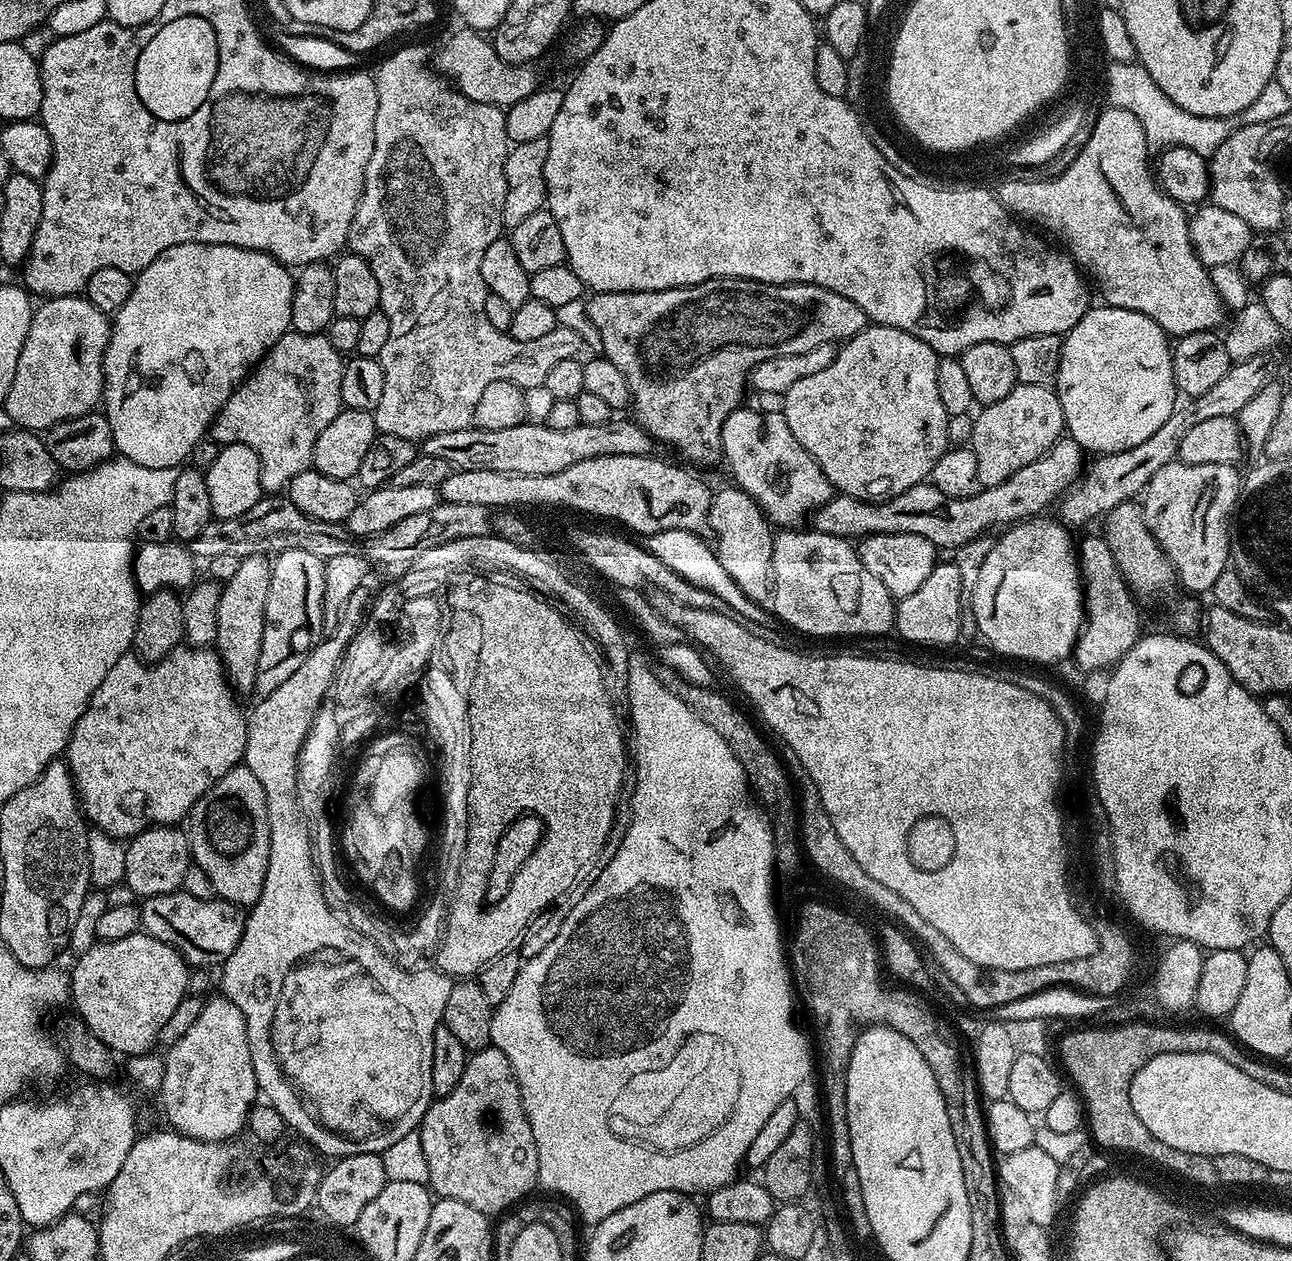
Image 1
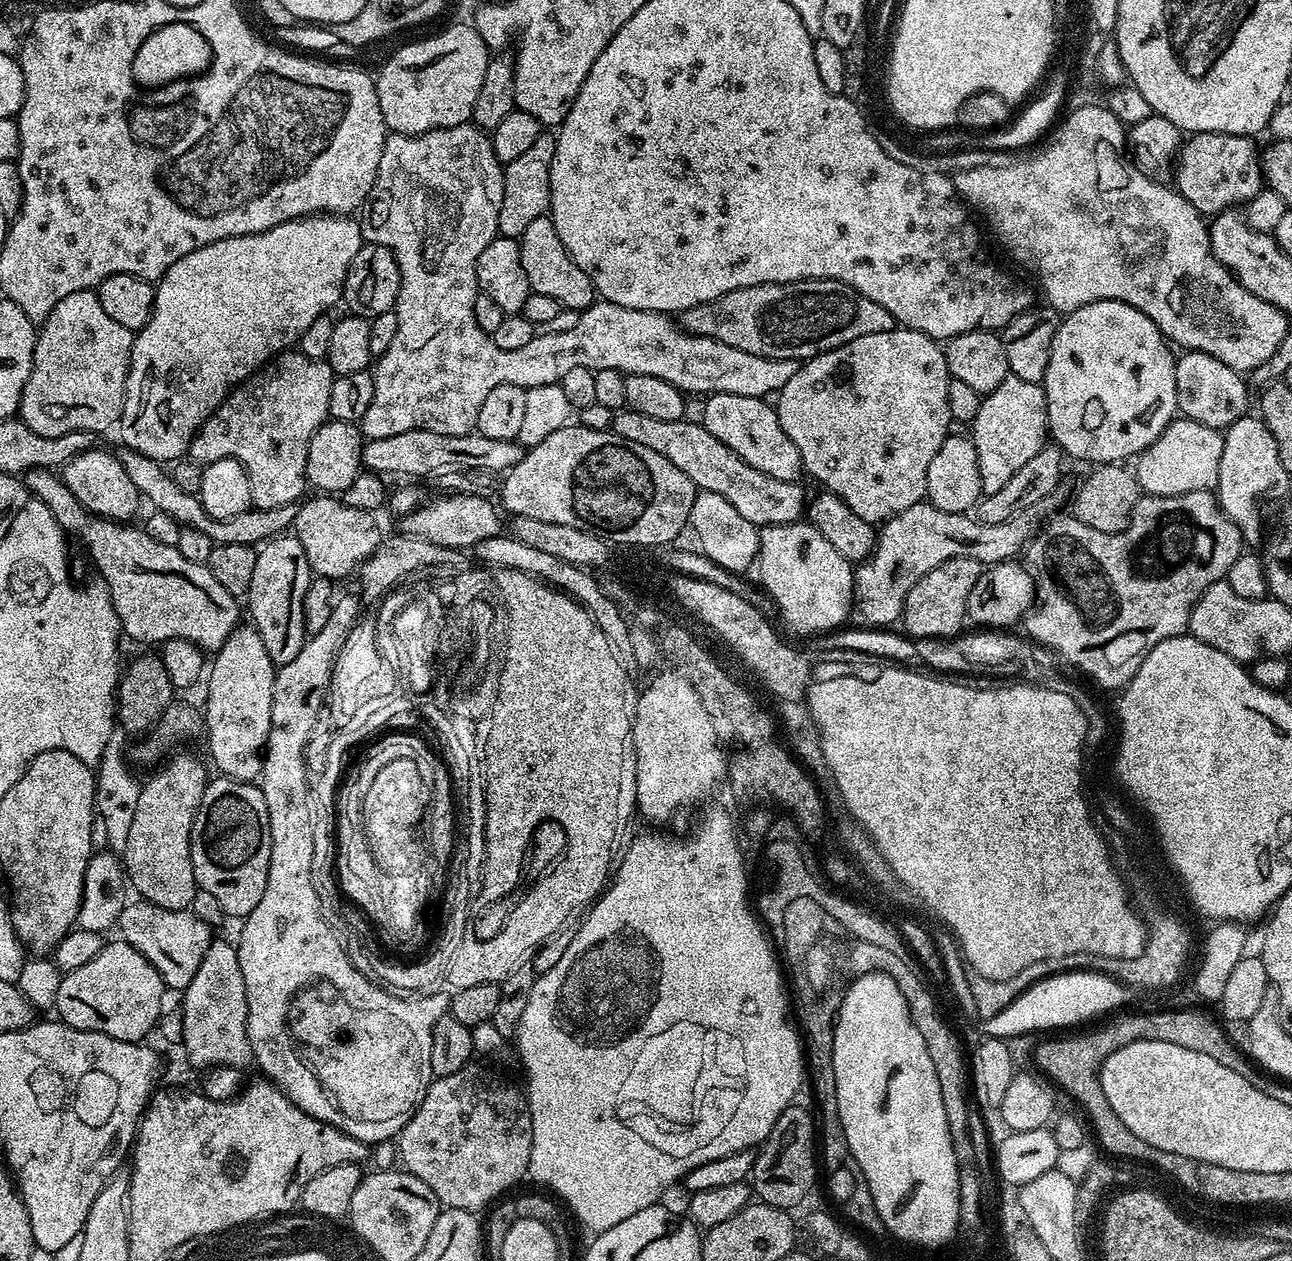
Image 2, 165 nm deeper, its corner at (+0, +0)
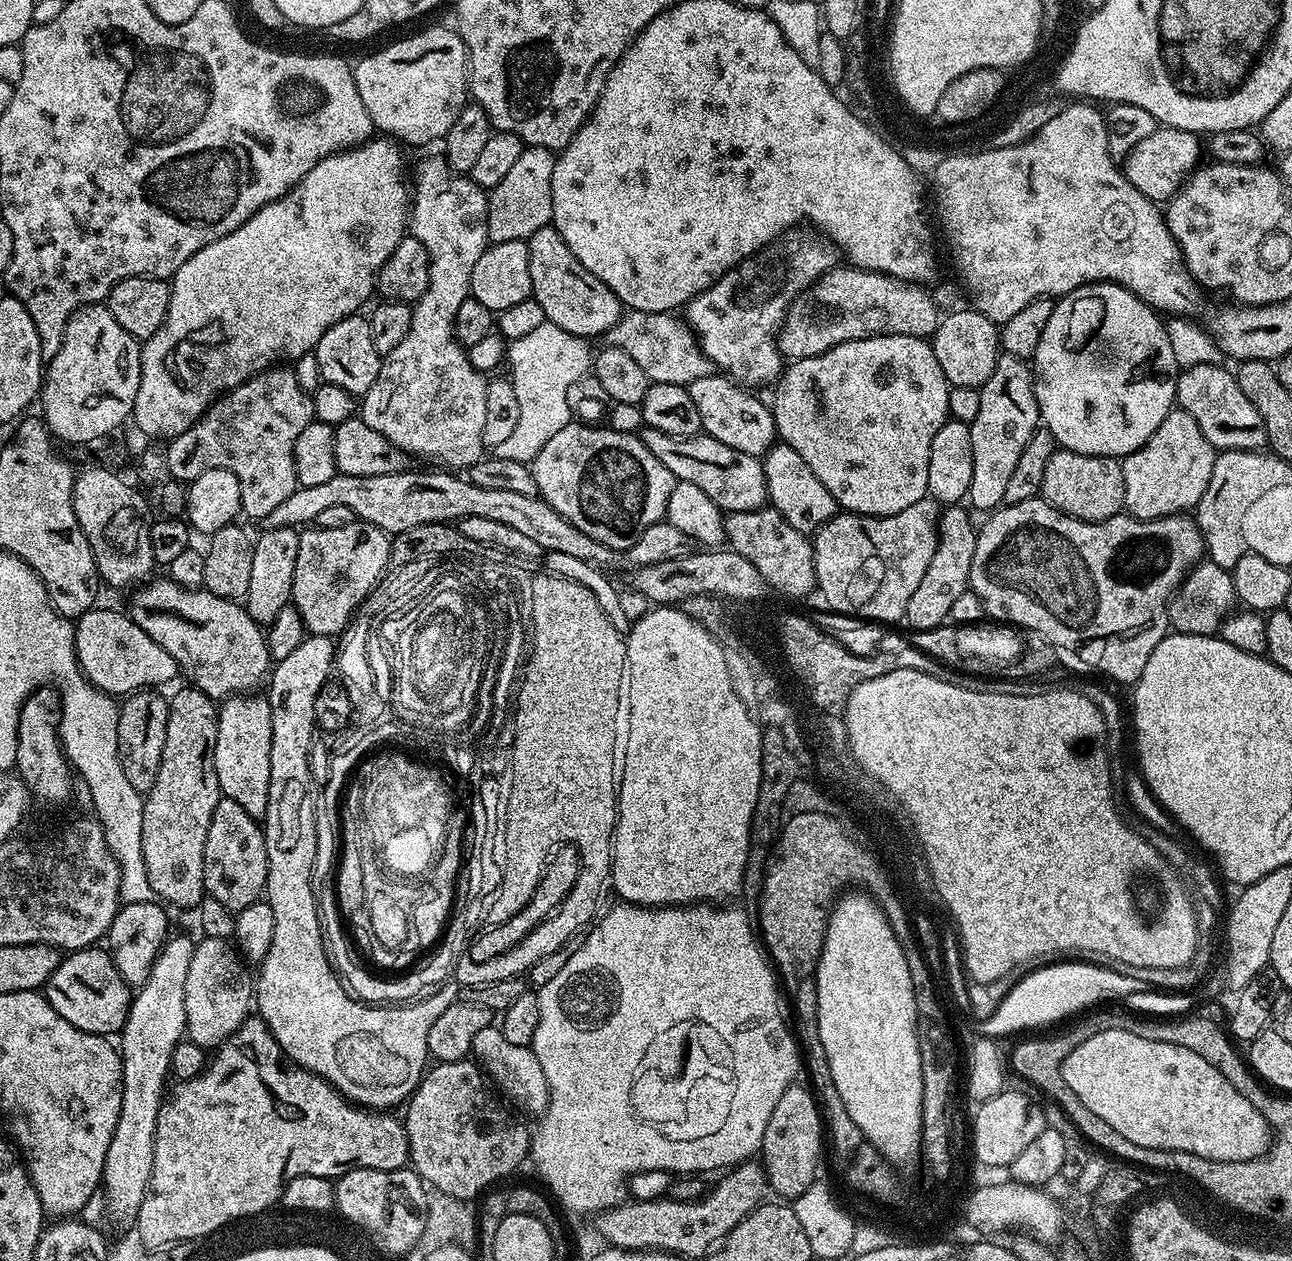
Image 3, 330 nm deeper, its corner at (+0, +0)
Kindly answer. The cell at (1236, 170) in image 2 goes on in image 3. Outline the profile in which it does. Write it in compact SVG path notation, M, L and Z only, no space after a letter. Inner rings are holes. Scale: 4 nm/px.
M1158 126L1150 138L1142 138L1142 142L1128 152L1122 161L1122 171L1130 186L1142 190L1146 198L1167 202L1196 171L1201 163L1200 152L1202 156L1202 140L1197 133Z

